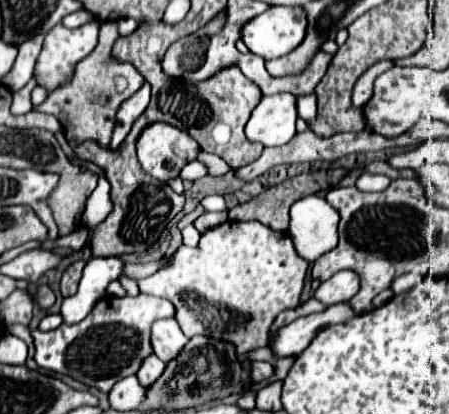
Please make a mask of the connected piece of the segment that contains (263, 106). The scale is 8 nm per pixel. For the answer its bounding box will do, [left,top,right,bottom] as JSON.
[246,93,296,147]

